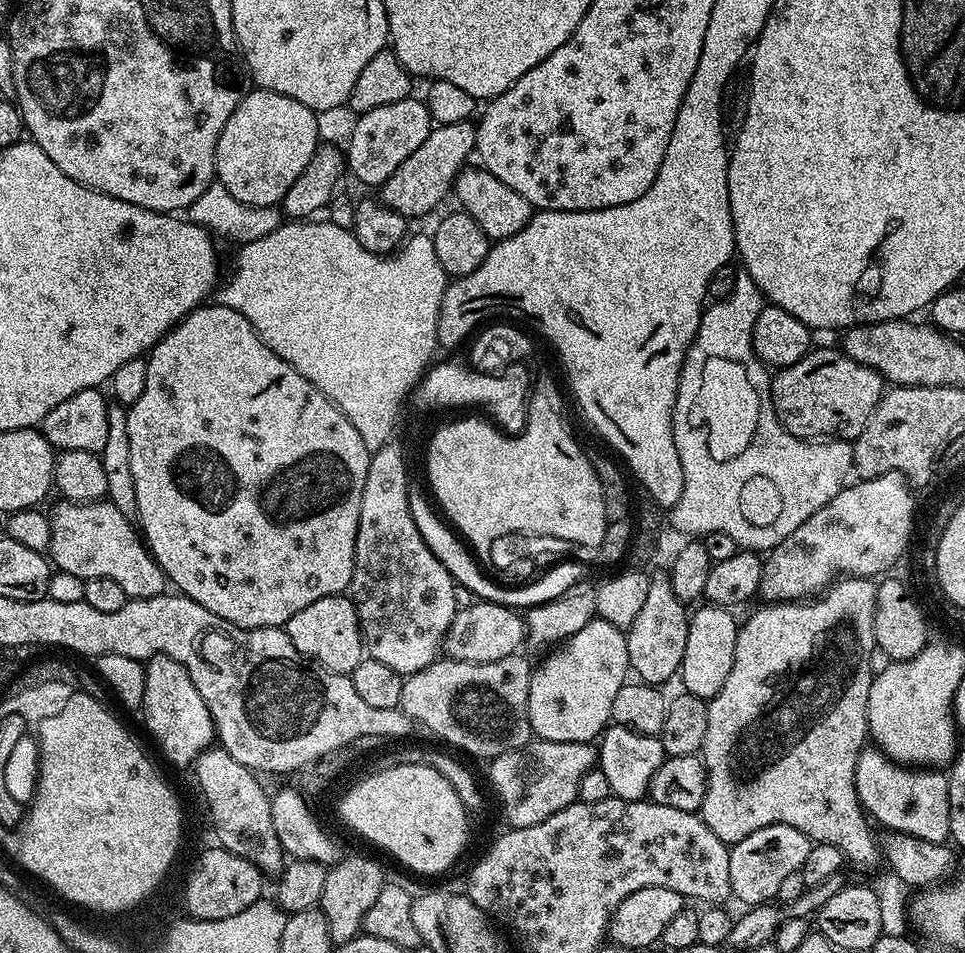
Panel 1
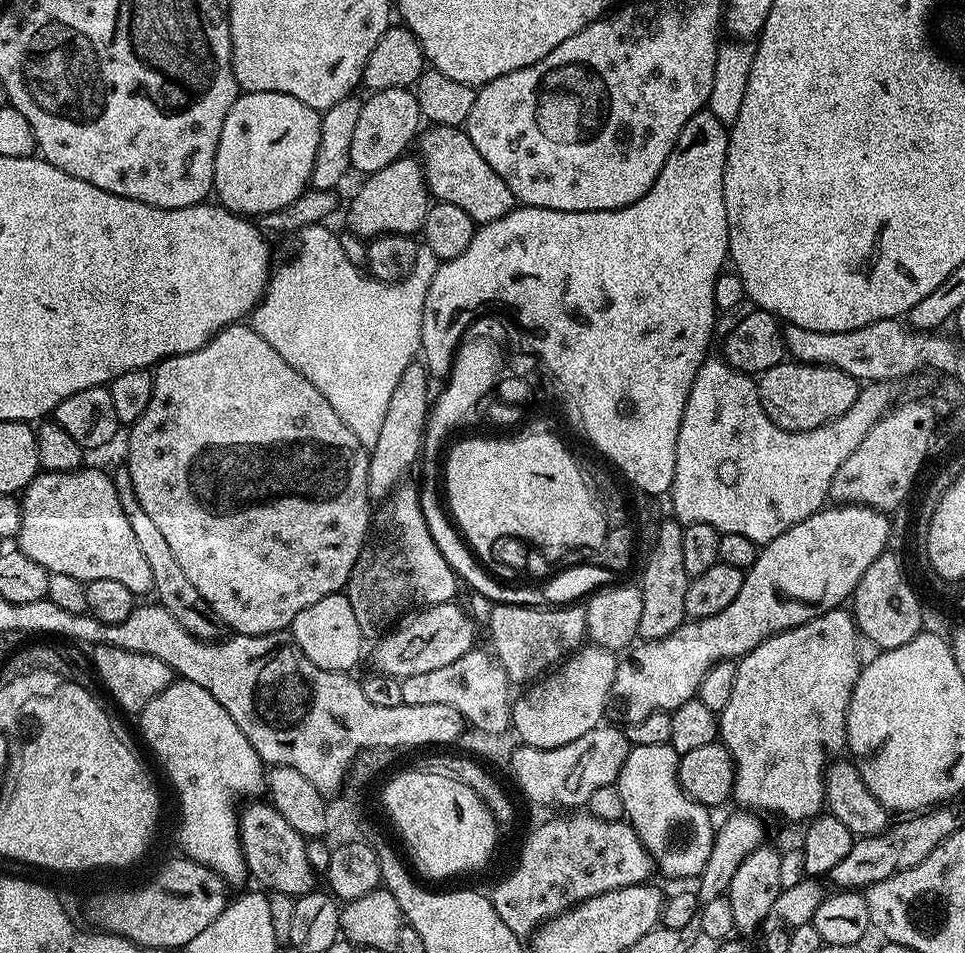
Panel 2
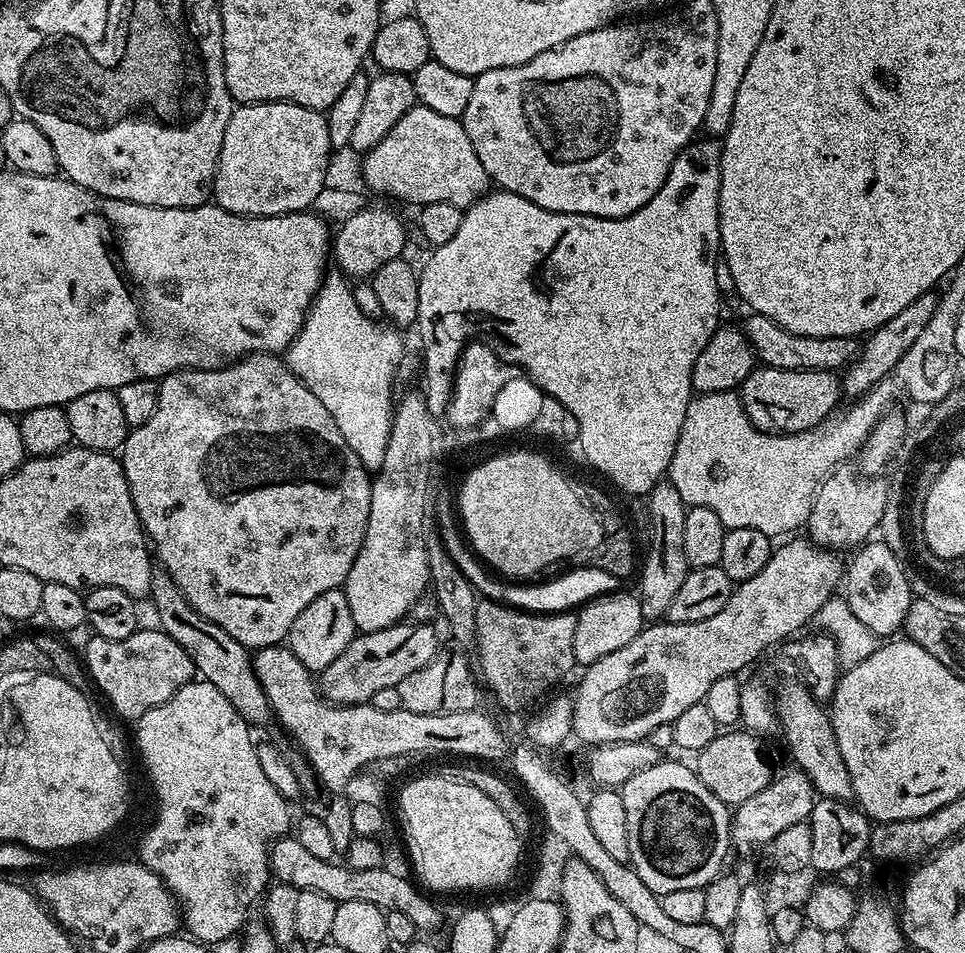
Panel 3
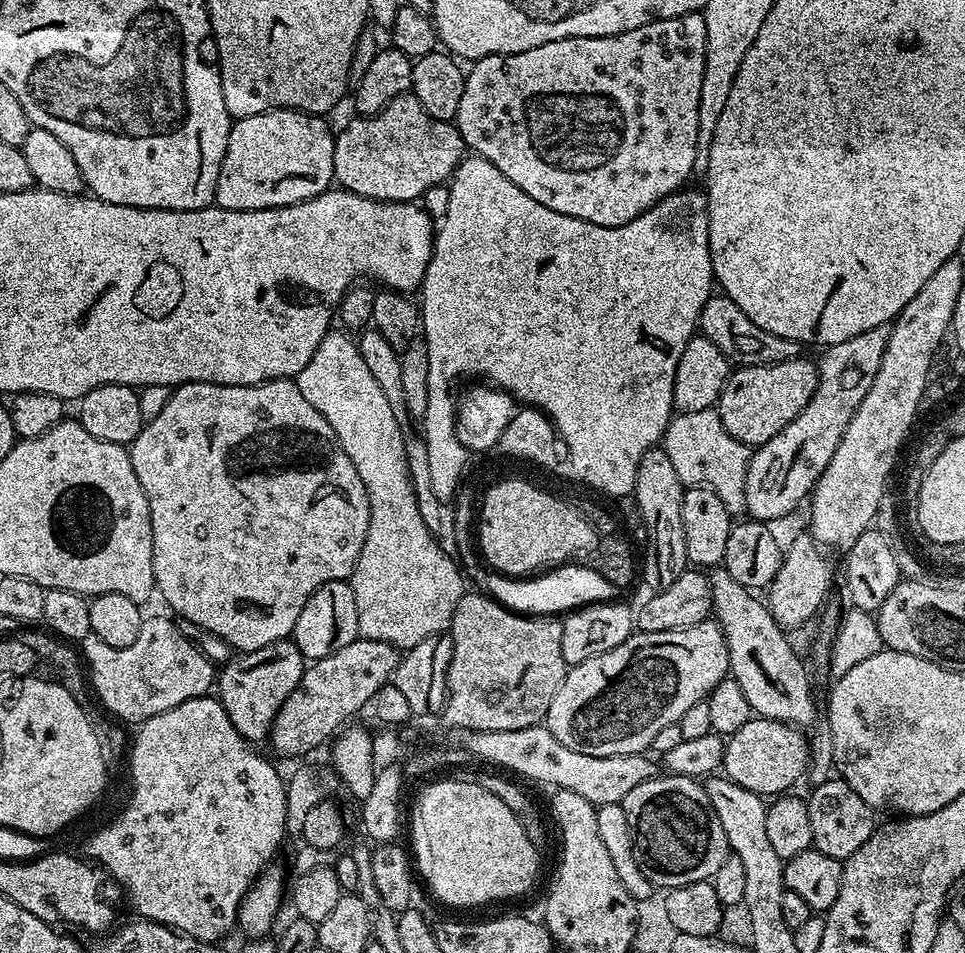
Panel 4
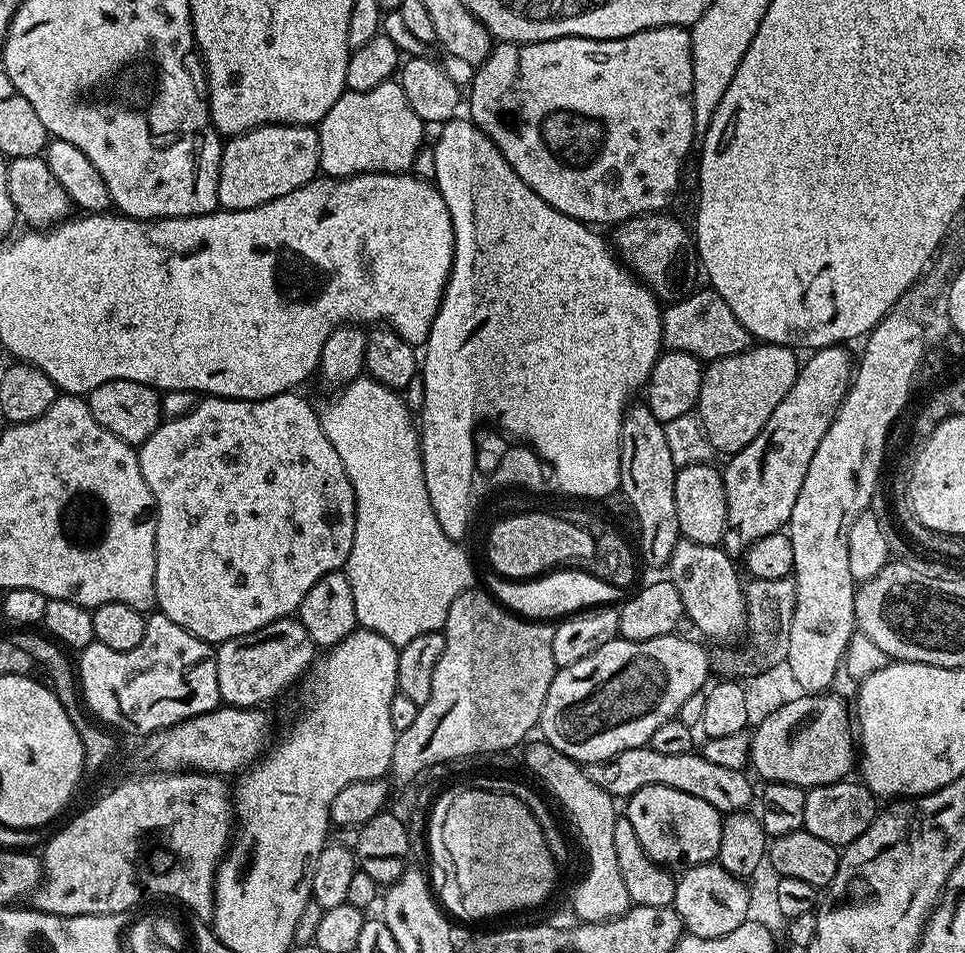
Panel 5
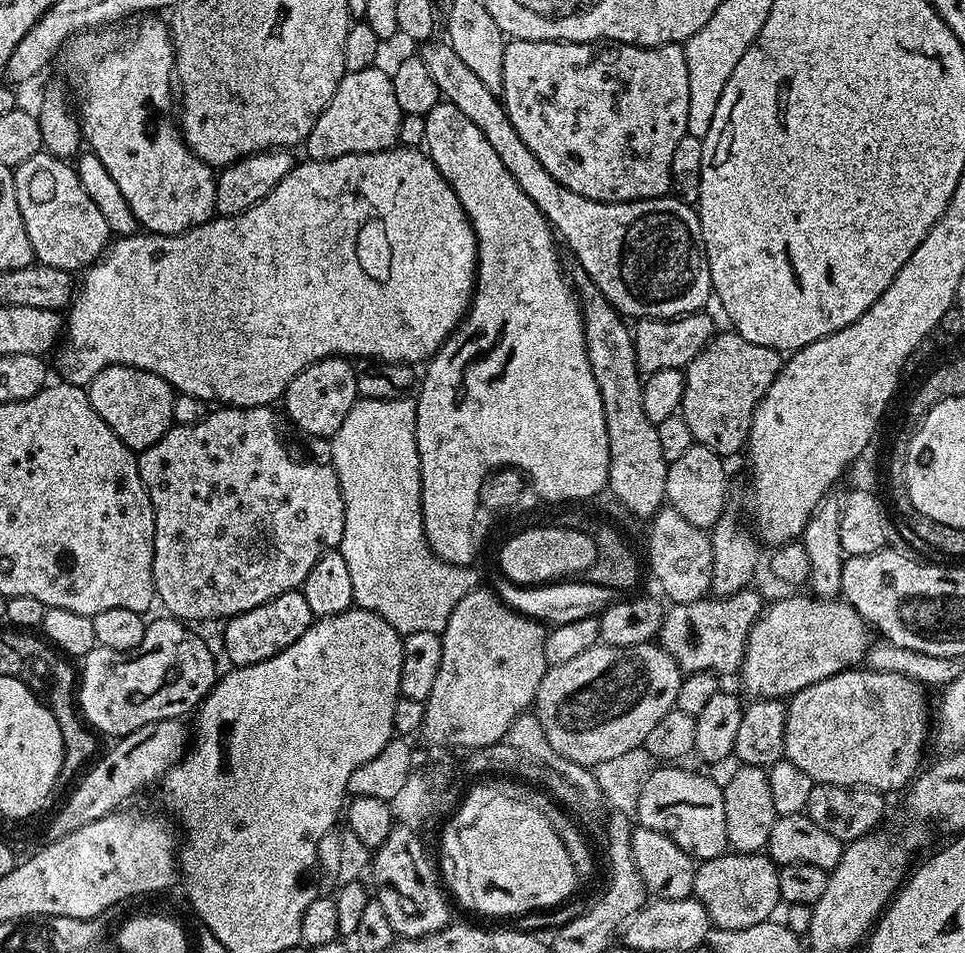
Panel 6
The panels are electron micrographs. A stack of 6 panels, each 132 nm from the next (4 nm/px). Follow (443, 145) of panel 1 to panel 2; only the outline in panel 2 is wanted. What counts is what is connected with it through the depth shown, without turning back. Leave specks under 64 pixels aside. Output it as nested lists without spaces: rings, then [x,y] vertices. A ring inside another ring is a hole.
[[[405,154],[400,159],[382,166],[382,170],[365,175],[360,189],[348,204],[347,231],[363,238],[380,236],[383,232],[400,232],[412,236],[423,229],[430,207],[428,184],[424,180],[424,169],[419,159]]]

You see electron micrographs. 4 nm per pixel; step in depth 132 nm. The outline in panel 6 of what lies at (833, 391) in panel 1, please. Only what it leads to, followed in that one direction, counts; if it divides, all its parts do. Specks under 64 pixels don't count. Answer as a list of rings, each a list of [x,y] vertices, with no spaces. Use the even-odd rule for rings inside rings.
[[[735,330],[727,331],[717,331],[712,341],[683,369],[684,393],[679,415],[684,417],[688,435],[695,443],[731,458],[747,445],[754,410],[780,373],[782,356],[770,346],[746,342]]]

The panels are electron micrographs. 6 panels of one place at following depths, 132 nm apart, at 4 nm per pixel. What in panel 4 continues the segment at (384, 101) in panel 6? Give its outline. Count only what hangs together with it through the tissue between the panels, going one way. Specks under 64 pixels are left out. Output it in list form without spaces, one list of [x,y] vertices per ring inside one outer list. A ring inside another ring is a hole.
[[[411,94],[394,98],[378,114],[355,119],[341,132],[335,133],[334,180],[346,192],[371,200],[416,202],[429,188],[451,181],[454,170],[466,155],[464,139],[460,137],[455,123],[426,114],[422,102],[418,102],[418,98]]]

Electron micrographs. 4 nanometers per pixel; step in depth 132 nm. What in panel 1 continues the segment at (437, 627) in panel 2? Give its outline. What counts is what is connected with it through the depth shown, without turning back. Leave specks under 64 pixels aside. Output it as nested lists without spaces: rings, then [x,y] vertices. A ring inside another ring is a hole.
[[[478,600],[468,608],[461,608],[451,622],[445,636],[445,653],[453,660],[489,664],[504,657],[513,656],[526,638],[526,622],[513,607]]]

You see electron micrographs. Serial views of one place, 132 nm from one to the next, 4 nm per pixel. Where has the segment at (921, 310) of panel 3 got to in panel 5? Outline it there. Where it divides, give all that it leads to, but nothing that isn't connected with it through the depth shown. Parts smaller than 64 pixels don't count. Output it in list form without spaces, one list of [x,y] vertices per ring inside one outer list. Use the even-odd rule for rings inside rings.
[[[835,344],[829,348],[817,348],[812,356],[800,365],[798,378],[794,378],[794,386],[790,386],[790,394],[778,402],[774,414],[762,426],[758,438],[750,442],[740,452],[731,453],[728,465],[723,465],[724,489],[726,490],[726,534],[723,549],[733,558],[743,557],[750,545],[758,542],[758,538],[766,538],[766,534],[781,531],[791,518],[791,510],[798,499],[798,492],[802,482],[806,479],[806,472],[810,469],[810,460],[821,442],[823,435],[834,422],[836,411],[848,392],[848,385],[852,383],[854,375],[854,356],[848,353],[847,347]]]

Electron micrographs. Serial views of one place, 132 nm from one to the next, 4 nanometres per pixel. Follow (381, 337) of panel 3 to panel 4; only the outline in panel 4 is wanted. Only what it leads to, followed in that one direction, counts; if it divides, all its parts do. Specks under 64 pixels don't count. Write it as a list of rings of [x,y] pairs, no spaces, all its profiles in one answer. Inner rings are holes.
[[[330,330],[326,333],[318,350],[314,350],[314,358],[306,362],[304,369],[294,379],[298,390],[302,390],[302,398],[306,398],[306,402],[310,402],[310,406],[314,406],[314,410],[318,410],[322,418],[330,422],[342,450],[346,450],[346,458],[354,462],[354,470],[358,470],[358,478],[362,478],[362,486],[366,486],[370,522],[366,530],[366,542],[362,542],[362,554],[358,554],[358,562],[350,577],[358,606],[360,636],[365,640],[381,640],[397,650],[407,650],[418,646],[422,638],[430,638],[451,629],[454,610],[466,595],[465,573],[453,557],[452,561],[444,553],[445,545],[426,528],[408,476],[405,434],[399,429],[377,379],[370,374],[369,367],[363,361],[357,341],[353,337],[351,340],[347,331],[339,331]]]

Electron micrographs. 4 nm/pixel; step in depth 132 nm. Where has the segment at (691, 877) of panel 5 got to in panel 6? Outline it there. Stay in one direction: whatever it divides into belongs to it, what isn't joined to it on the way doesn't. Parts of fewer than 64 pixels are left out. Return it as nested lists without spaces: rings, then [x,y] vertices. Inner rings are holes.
[[[734,852],[705,860],[697,867],[694,878],[694,890],[692,895],[702,906],[706,906],[706,912],[712,919],[713,925],[722,930],[746,930],[750,926],[758,926],[758,922],[769,919],[773,915],[776,904],[781,903],[780,891],[778,890],[778,874],[780,869],[771,856],[764,852]]]

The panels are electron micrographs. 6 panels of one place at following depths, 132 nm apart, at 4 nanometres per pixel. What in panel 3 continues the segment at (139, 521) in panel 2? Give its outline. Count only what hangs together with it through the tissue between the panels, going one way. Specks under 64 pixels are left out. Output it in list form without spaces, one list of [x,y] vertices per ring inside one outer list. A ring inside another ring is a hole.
[[[162,566],[153,569],[149,597],[154,602],[154,608],[159,620],[157,623],[161,631],[164,631],[174,641],[178,641],[179,645],[186,650],[188,655],[190,655],[191,661],[194,662],[196,671],[201,676],[201,679],[208,680],[212,685],[217,686],[218,690],[229,699],[230,704],[239,711],[244,721],[249,724],[268,721],[271,723],[274,718],[272,704],[269,702],[265,691],[262,690],[261,682],[256,676],[255,665],[249,649],[242,646],[236,638],[232,638],[226,630],[222,630],[216,623],[212,623],[197,614],[193,607],[186,602],[185,596],[182,594],[180,587],[174,583],[172,576]]]

